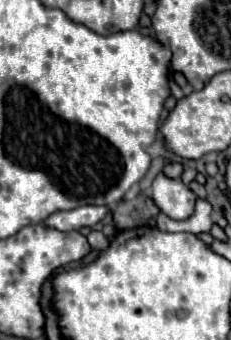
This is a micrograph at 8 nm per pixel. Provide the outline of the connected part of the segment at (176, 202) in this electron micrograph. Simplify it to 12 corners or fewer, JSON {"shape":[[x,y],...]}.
{"shape":[[159,173],[153,203],[171,219],[193,215],[195,193]]}

